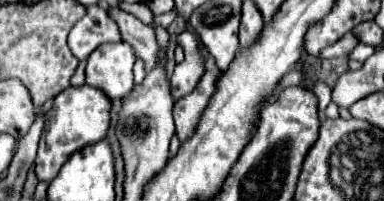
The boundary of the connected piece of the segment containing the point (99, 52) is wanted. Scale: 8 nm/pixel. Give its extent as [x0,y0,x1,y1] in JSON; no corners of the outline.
[86,41,134,99]

